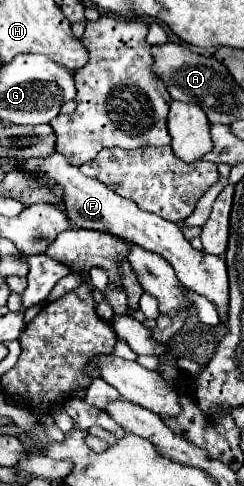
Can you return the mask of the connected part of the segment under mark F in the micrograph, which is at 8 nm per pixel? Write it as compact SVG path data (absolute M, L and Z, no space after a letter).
M52 151L48 157L24 159L22 163L16 165L16 169L26 173L26 175L32 175L32 177L50 177L54 181L54 185L58 185L62 189L60 209L66 213L66 217L70 219L70 223L74 227L106 231L106 233L118 235L126 241L132 241L132 243L144 247L148 251L154 251L154 253L162 255L174 267L176 277L180 279L180 283L184 287L188 287L190 291L194 291L198 295L204 295L206 299L216 303L216 307L220 311L220 319L222 319L222 323L226 323L228 275L226 275L224 257L216 257L216 255L196 251L184 239L182 229L176 223L164 221L160 215L138 209L136 203L132 203L130 199L120 197L118 193L108 189L98 179L92 179L92 177L86 177L84 173L80 173L80 169L76 165L72 165L68 159L64 159L64 155L58 153L58 151Z

